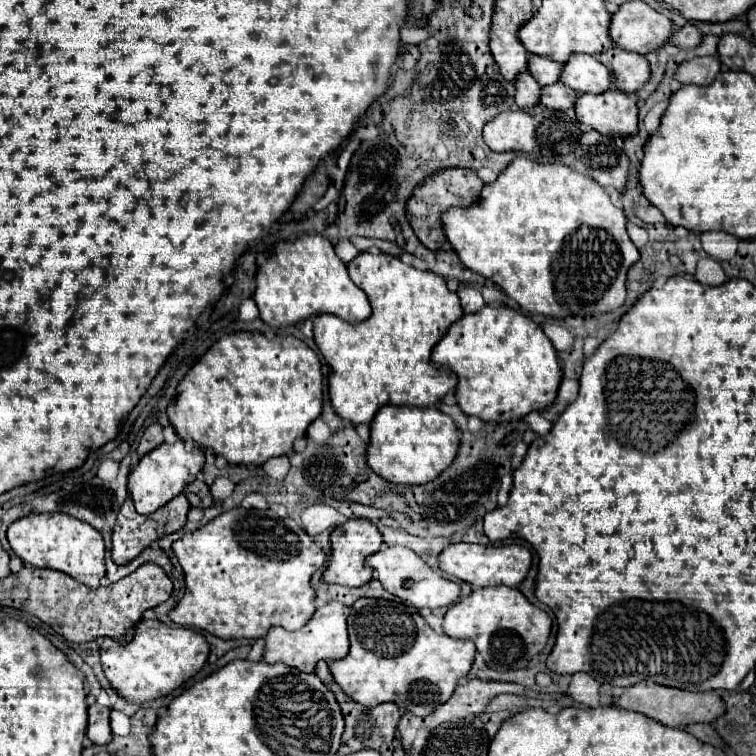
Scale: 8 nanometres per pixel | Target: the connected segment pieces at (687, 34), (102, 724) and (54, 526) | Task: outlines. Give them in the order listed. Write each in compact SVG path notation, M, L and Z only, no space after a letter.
M687 22L681 30L677 30L673 36L671 36L671 44L679 46L679 48L697 48L701 44L701 38L703 34L699 32L697 26L693 26L691 22Z
M91 704L89 706L89 726L87 726L87 736L93 744L107 744L113 738L111 726L109 726L109 708L101 704Z
M63 512L29 514L9 526L7 540L25 564L65 572L89 588L101 586L101 578L105 576L105 542L101 532L83 520L75 520Z

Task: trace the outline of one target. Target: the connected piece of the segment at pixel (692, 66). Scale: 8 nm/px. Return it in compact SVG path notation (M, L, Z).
M703 56L703 58L691 58L679 66L675 72L675 78L681 84L697 84L707 86L715 80L715 76L721 72L721 62L717 56Z

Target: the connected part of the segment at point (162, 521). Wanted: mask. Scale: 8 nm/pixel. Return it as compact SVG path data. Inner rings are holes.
M179 494L177 498L173 498L171 502L167 502L165 506L161 506L157 512L147 514L147 516L141 516L133 508L133 500L127 498L123 502L121 510L119 510L119 516L117 516L117 522L115 522L115 528L113 528L113 548L111 548L113 562L115 564L127 564L133 558L137 558L153 540L159 540L161 536L171 534L171 532L177 532L179 528L183 528L185 522L187 522L189 508L191 506L189 506L187 498L183 494Z

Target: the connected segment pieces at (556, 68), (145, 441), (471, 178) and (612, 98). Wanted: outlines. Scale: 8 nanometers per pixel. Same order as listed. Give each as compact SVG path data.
M531 56L529 58L529 72L531 76L541 84L541 86L549 86L555 84L563 72L563 64L545 58L545 56Z
M151 424L145 434L141 436L141 442L139 442L139 448L137 448L137 456L145 456L149 450L153 450L155 446L163 444L163 434L161 434L161 426L159 424Z
M449 168L449 170L435 172L429 180L425 180L421 186L417 186L411 200L407 200L407 218L409 218L409 224L415 230L417 238L429 250L441 250L441 246L437 242L427 244L427 232L431 228L441 226L441 216L451 206L471 206L479 198L483 186L485 186L485 182L477 176L475 170L469 170L469 168Z
M607 90L605 94L581 94L575 102L577 120L593 130L611 136L637 134L637 102L621 90Z

